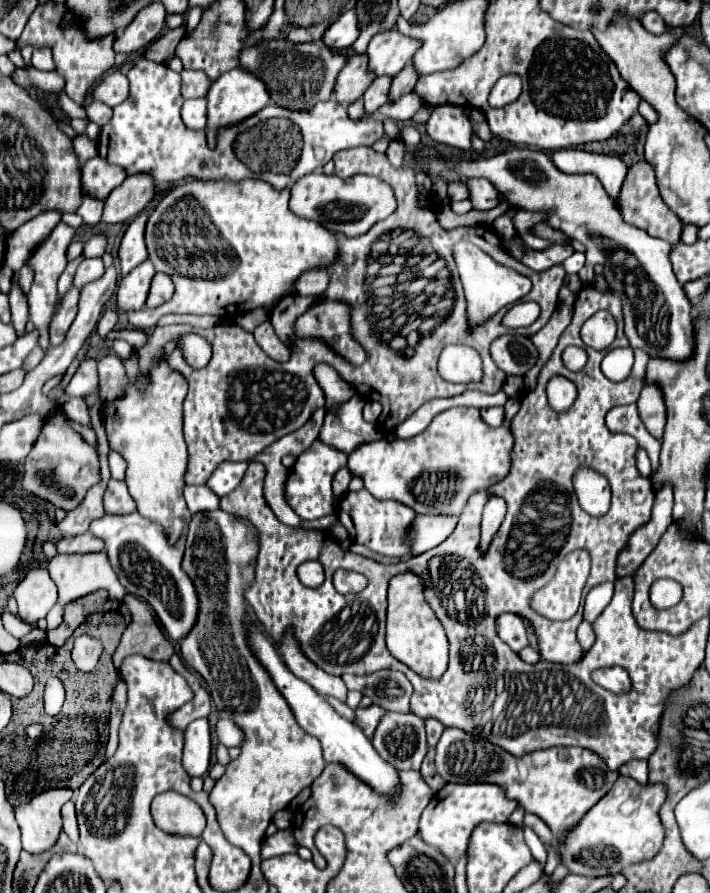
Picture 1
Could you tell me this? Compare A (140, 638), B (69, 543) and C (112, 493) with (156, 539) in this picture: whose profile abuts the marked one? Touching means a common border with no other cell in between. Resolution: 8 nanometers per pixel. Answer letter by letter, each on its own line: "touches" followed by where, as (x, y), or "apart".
A: touches (140, 599)
B: touches (99, 537)
C: touches (120, 514)

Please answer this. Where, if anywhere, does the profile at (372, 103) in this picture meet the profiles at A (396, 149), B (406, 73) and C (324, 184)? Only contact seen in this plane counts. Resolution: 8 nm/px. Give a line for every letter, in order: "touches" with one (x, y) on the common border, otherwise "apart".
A: apart
B: touches (390, 87)
C: apart

